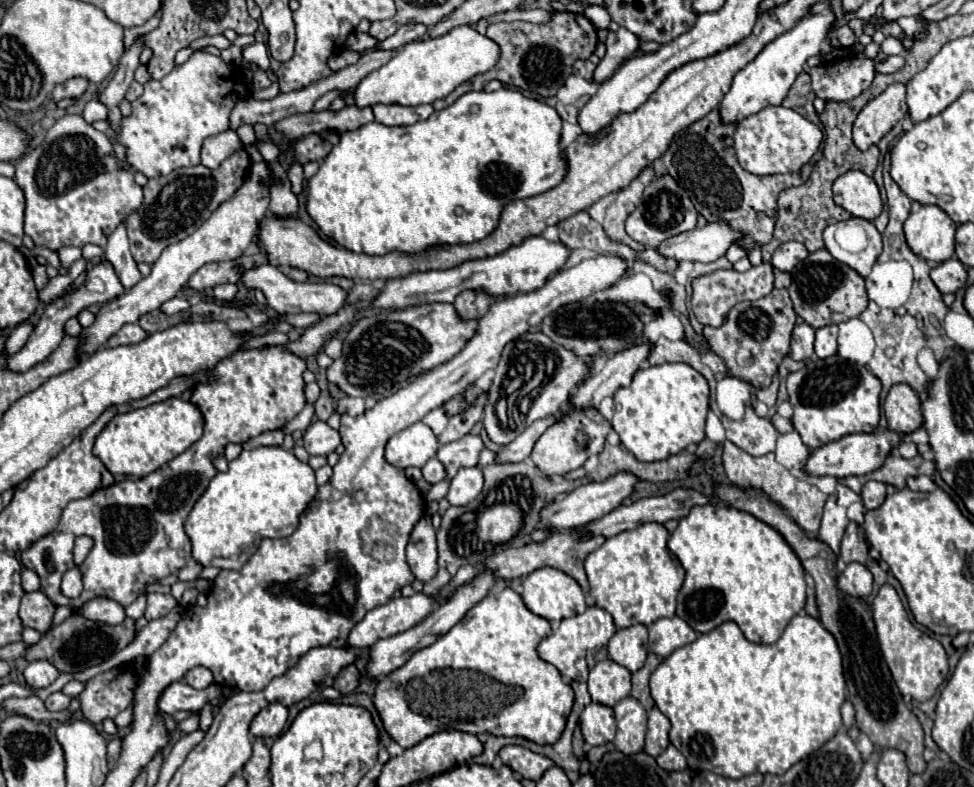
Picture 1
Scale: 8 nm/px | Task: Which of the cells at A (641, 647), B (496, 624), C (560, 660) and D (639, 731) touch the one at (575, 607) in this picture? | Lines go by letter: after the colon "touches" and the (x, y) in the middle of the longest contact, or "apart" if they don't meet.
A: apart
B: touches (533, 612)
C: touches (571, 616)
D: apart

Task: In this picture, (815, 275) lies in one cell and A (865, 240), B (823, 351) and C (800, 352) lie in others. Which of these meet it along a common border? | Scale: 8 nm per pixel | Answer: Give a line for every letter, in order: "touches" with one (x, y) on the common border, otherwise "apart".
A: touches (844, 263)
B: touches (826, 325)
C: touches (809, 325)

